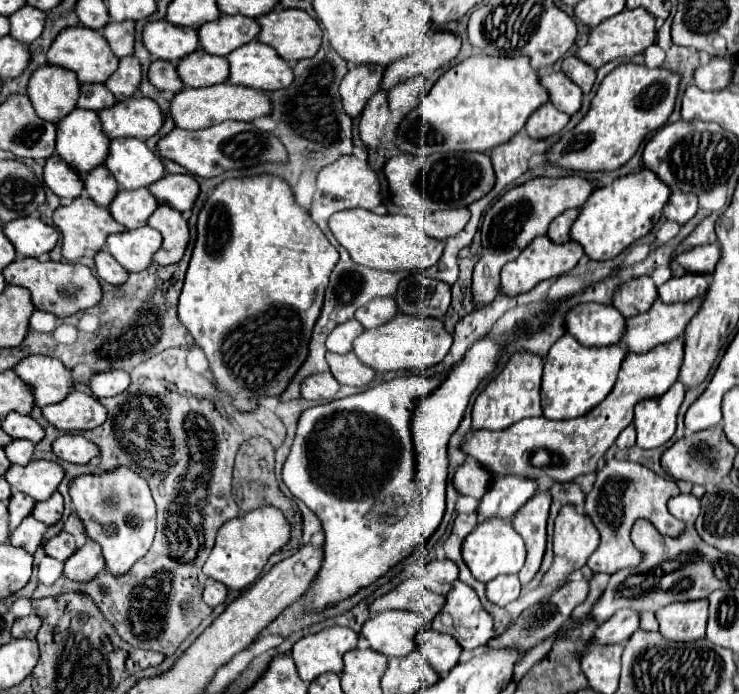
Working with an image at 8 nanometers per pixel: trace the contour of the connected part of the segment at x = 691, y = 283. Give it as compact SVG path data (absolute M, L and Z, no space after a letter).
M687 274L687 276L673 276L663 286L659 286L659 298L667 304L673 302L689 302L707 292L707 276L703 274Z

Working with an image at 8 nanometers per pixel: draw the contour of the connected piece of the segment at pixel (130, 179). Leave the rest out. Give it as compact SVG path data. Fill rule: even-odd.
M137 138L113 140L105 166L111 170L119 182L119 188L123 190L145 188L165 176L161 158Z

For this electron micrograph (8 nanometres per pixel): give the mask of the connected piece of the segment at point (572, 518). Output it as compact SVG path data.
M563 506L557 520L555 520L555 534L553 534L553 564L547 570L547 574L541 580L543 588L559 588L563 584L563 580L567 578L567 574L571 574L573 570L585 566L587 558L595 552L595 548L599 546L599 532L593 526L593 522L579 510L575 510L575 506Z

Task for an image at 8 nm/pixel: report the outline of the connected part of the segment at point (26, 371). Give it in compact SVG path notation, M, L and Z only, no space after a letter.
M27 356L15 366L15 372L33 388L35 404L41 408L61 402L73 390L71 370L57 358Z

